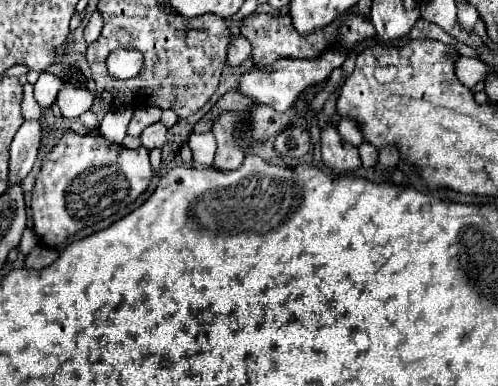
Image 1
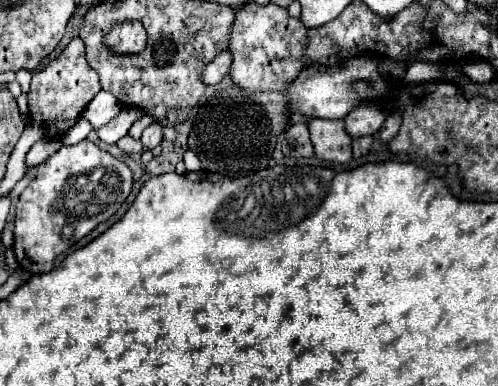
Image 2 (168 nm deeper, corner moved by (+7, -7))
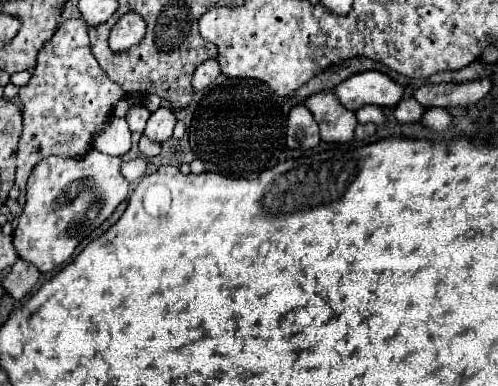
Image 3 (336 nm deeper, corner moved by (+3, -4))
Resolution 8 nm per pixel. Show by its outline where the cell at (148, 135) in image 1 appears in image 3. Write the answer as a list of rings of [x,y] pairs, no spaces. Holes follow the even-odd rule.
[[[160,107],[158,111],[154,111],[148,119],[148,125],[144,129],[144,135],[158,141],[158,143],[164,143],[166,139],[172,137],[172,131],[174,131],[174,125],[176,125],[176,115],[170,107]]]

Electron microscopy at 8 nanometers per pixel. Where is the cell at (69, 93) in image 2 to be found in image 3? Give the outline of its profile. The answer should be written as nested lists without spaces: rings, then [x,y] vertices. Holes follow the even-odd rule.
[[[80,19],[64,21],[52,41],[38,53],[38,63],[28,85],[20,87],[20,103],[24,115],[24,131],[18,145],[18,169],[16,187],[20,189],[18,205],[26,205],[26,181],[32,167],[50,155],[60,157],[84,157],[92,149],[94,135],[104,129],[112,117],[112,109],[118,101],[126,99],[124,89],[110,81],[92,55],[88,41],[88,25]]]

